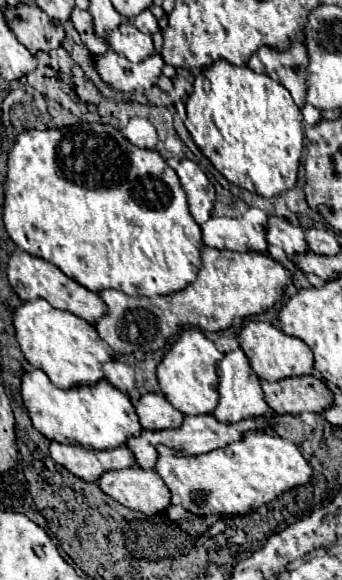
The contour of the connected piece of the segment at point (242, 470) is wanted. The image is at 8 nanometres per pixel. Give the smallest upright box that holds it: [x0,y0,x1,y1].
[156,432,312,516]

